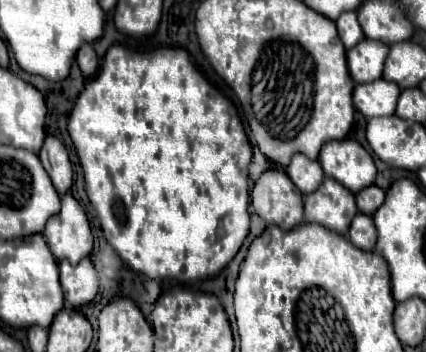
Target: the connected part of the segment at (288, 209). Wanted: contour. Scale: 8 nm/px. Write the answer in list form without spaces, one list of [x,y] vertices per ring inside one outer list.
[[[270,168],[262,172],[252,188],[252,208],[266,222],[290,230],[304,220],[302,192],[284,170]]]

